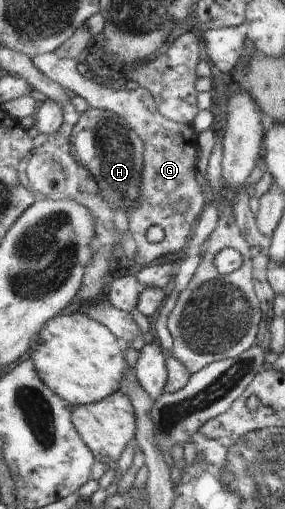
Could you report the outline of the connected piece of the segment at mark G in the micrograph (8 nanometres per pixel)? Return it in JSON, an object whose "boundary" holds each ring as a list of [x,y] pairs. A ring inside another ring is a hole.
{"boundary":[[[49,52],[32,60],[35,63],[35,67],[39,67],[39,71],[43,71],[49,79],[53,79],[56,83],[59,83],[66,90],[71,89],[77,93],[80,97],[83,97],[91,105],[92,108],[100,108],[103,110],[111,111],[121,115],[126,122],[131,125],[131,128],[141,137],[143,144],[145,145],[144,165],[143,167],[143,185],[141,185],[141,195],[139,195],[139,201],[135,203],[135,209],[129,213],[129,230],[132,239],[138,246],[138,251],[134,257],[134,261],[143,267],[149,267],[155,259],[161,259],[165,255],[171,253],[177,253],[181,251],[185,245],[189,245],[194,228],[198,220],[205,209],[205,193],[197,181],[197,173],[199,173],[199,151],[198,140],[200,134],[192,124],[176,123],[174,120],[168,119],[159,112],[158,104],[155,102],[155,97],[151,95],[151,91],[147,87],[137,87],[134,91],[128,91],[122,86],[115,85],[110,82],[105,76],[94,77],[93,79],[88,75],[82,75],[77,71],[77,61],[73,59],[67,59],[63,61],[63,57],[57,55],[56,52]],[[186,199],[189,203],[189,207],[182,213],[174,211],[173,207],[179,203],[180,200]],[[159,226],[164,231],[164,239],[159,243],[149,243],[147,241],[147,229],[149,227]]]}

